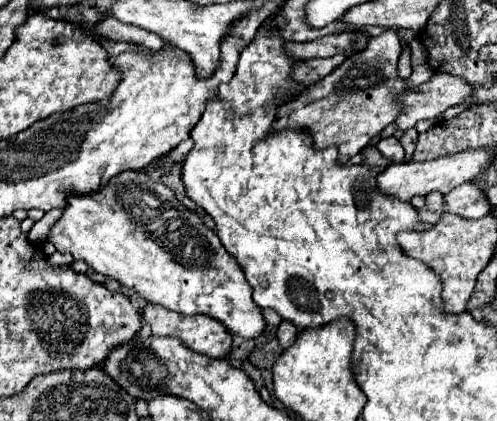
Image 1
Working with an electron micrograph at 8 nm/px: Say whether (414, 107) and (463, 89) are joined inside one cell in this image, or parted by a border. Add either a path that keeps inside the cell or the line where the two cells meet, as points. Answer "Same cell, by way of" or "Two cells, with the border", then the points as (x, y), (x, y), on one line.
Same cell, by way of (431, 110)

